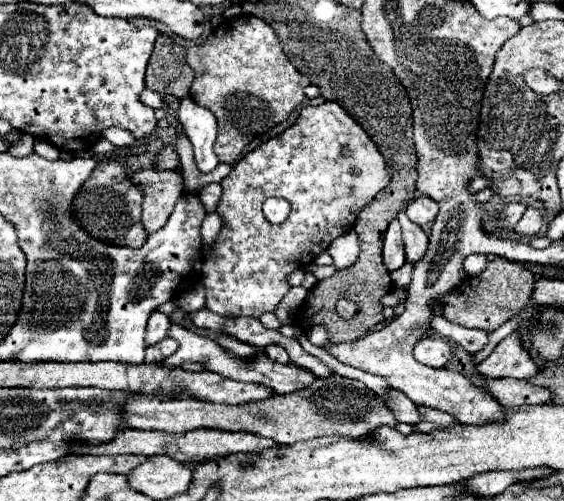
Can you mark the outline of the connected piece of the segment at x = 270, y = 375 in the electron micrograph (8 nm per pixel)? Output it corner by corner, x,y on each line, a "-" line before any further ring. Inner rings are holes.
176,327
176,341
178,341
178,351
171,357
166,358
162,363
172,367
180,367
184,361
192,361
192,363
200,363
206,371
212,373
220,373
226,379
236,379
236,381
252,381
252,383
264,383
268,387
272,387
276,393
292,393
296,389
302,389
306,385
310,385
314,381
314,375
308,373
306,369
300,369
298,365
282,365
272,361
262,349
258,349
252,357
242,359
238,355
234,355
232,351
228,351
226,347
222,347
220,343
216,343
210,337
200,337
198,333
190,331
190,329
182,329

